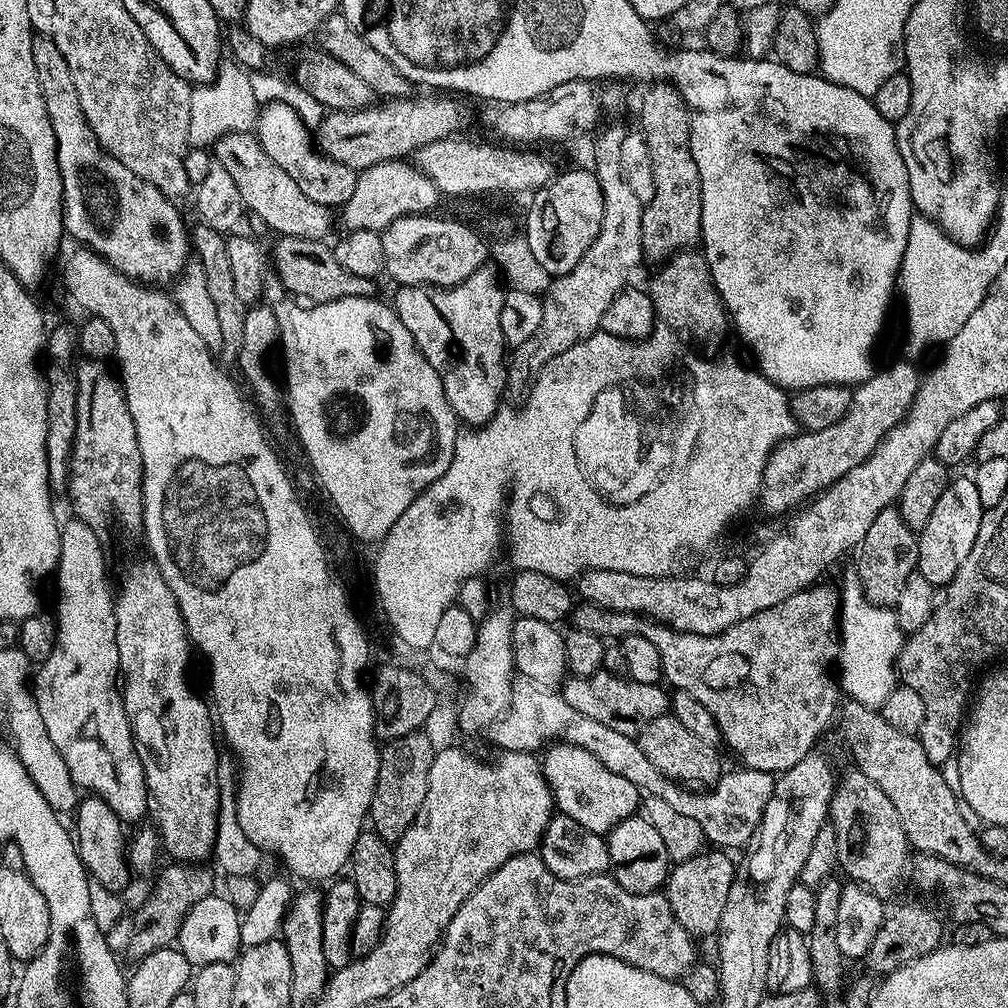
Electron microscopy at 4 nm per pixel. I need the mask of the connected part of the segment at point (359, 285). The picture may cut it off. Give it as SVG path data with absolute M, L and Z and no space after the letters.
M280 236L276 241L272 252L270 248L271 259L272 256L276 259L274 276L281 280L282 286L292 296L305 295L314 298L316 304L325 304L347 296L377 295L377 281L373 278L358 278L358 274L342 270L342 266L338 266L338 258L334 258L331 247L324 240Z

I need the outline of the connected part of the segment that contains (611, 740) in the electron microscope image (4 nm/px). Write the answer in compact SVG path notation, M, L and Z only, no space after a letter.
M523 678L513 679L510 706L492 725L490 735L497 749L505 752L535 753L536 748L543 749L553 742L582 746L590 750L606 770L614 770L614 774L626 778L626 782L634 782L636 789L645 797L662 798L662 802L667 802L674 811L698 822L705 841L720 850L743 849L755 837L766 802L770 802L770 794L776 785L773 773L741 767L740 772L725 771L707 790L693 790L677 780L666 778L666 774L662 774L662 770L642 754L639 739L618 734L618 730L610 730L610 726L595 718L586 718L586 714L574 710L574 706L566 702L563 691Z

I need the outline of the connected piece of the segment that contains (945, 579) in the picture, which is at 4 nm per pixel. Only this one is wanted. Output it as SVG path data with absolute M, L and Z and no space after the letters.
M971 475L960 476L957 480L956 477L949 479L946 490L942 490L942 498L938 498L934 511L930 513L930 522L926 522L926 526L918 534L916 571L922 574L922 578L926 578L926 582L937 586L943 586L951 582L954 574L958 574L962 562L966 562L970 550L974 550L974 538L978 538L978 526L982 526L983 517L984 507L978 498L978 486L975 479Z

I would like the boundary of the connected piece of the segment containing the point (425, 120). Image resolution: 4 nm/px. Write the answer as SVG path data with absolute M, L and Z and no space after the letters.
M452 94L413 95L411 98L388 98L383 102L373 103L371 108L351 108L349 112L331 111L321 120L316 129L316 144L325 156L334 161L342 162L342 166L350 166L363 170L378 162L408 158L417 148L426 146L435 140L447 140L455 137L459 128L468 124L468 108L463 99Z

